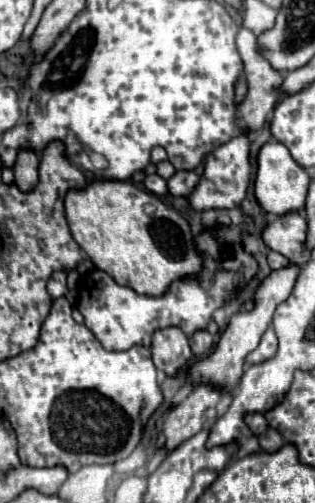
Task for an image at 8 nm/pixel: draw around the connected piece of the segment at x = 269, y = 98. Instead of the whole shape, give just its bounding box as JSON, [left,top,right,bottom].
[237,29,283,131]

